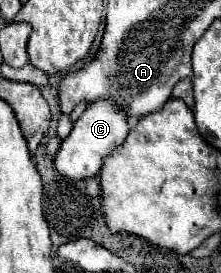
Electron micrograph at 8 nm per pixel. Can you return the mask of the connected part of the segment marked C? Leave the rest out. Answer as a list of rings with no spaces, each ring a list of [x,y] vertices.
[[[97,99],[97,103],[91,103],[85,109],[85,113],[75,121],[69,137],[61,143],[59,153],[55,157],[57,171],[73,181],[97,175],[103,159],[111,151],[115,151],[129,133],[129,121],[123,111],[125,109],[117,107],[117,103],[113,103],[113,99]]]

